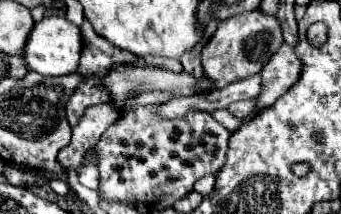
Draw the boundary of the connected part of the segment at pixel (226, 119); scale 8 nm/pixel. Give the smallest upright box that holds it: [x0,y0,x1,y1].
[211,109,241,125]

